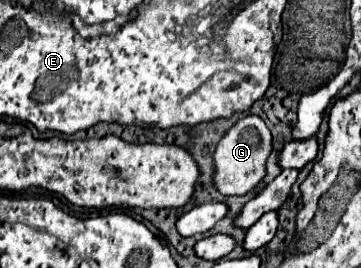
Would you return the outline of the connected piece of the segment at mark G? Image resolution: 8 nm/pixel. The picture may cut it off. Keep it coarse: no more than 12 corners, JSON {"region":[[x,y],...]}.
{"region":[[246,115],[212,155],[212,185],[246,195],[264,177],[272,135]]}

